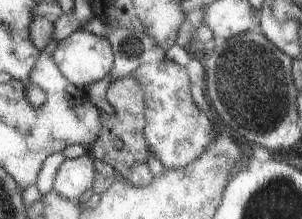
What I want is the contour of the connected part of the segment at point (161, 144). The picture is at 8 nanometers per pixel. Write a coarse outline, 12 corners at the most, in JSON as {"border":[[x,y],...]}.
{"border":[[167,59],[128,74],[143,138],[164,168],[195,160],[220,125]]}

